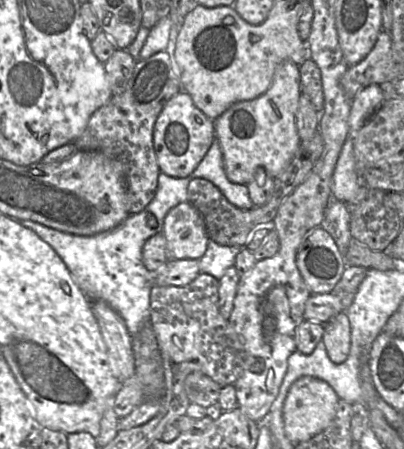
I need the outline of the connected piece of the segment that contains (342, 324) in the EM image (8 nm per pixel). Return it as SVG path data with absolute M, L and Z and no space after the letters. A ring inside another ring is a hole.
M346 312L339 313L324 325L322 341L328 358L335 364L346 360L350 351L350 323Z

